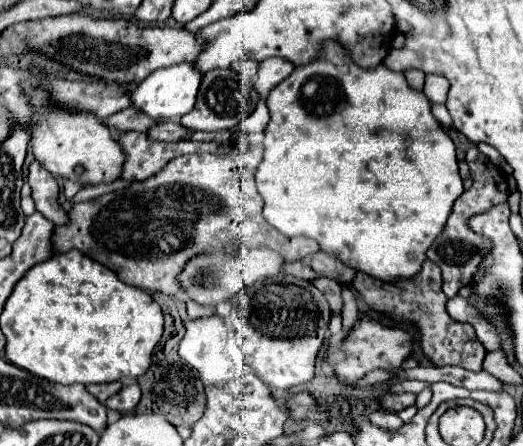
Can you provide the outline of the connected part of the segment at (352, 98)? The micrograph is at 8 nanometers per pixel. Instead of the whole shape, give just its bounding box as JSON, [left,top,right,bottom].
[255,43,463,281]

